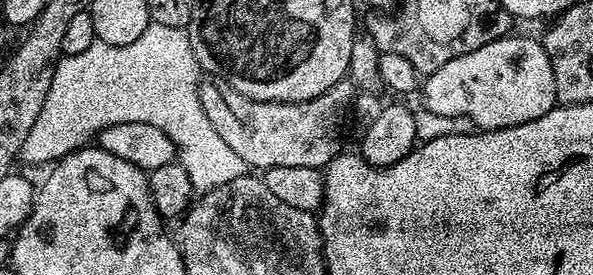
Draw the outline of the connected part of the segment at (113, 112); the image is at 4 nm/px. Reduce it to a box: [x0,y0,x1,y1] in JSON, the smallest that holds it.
[19,22,246,192]

